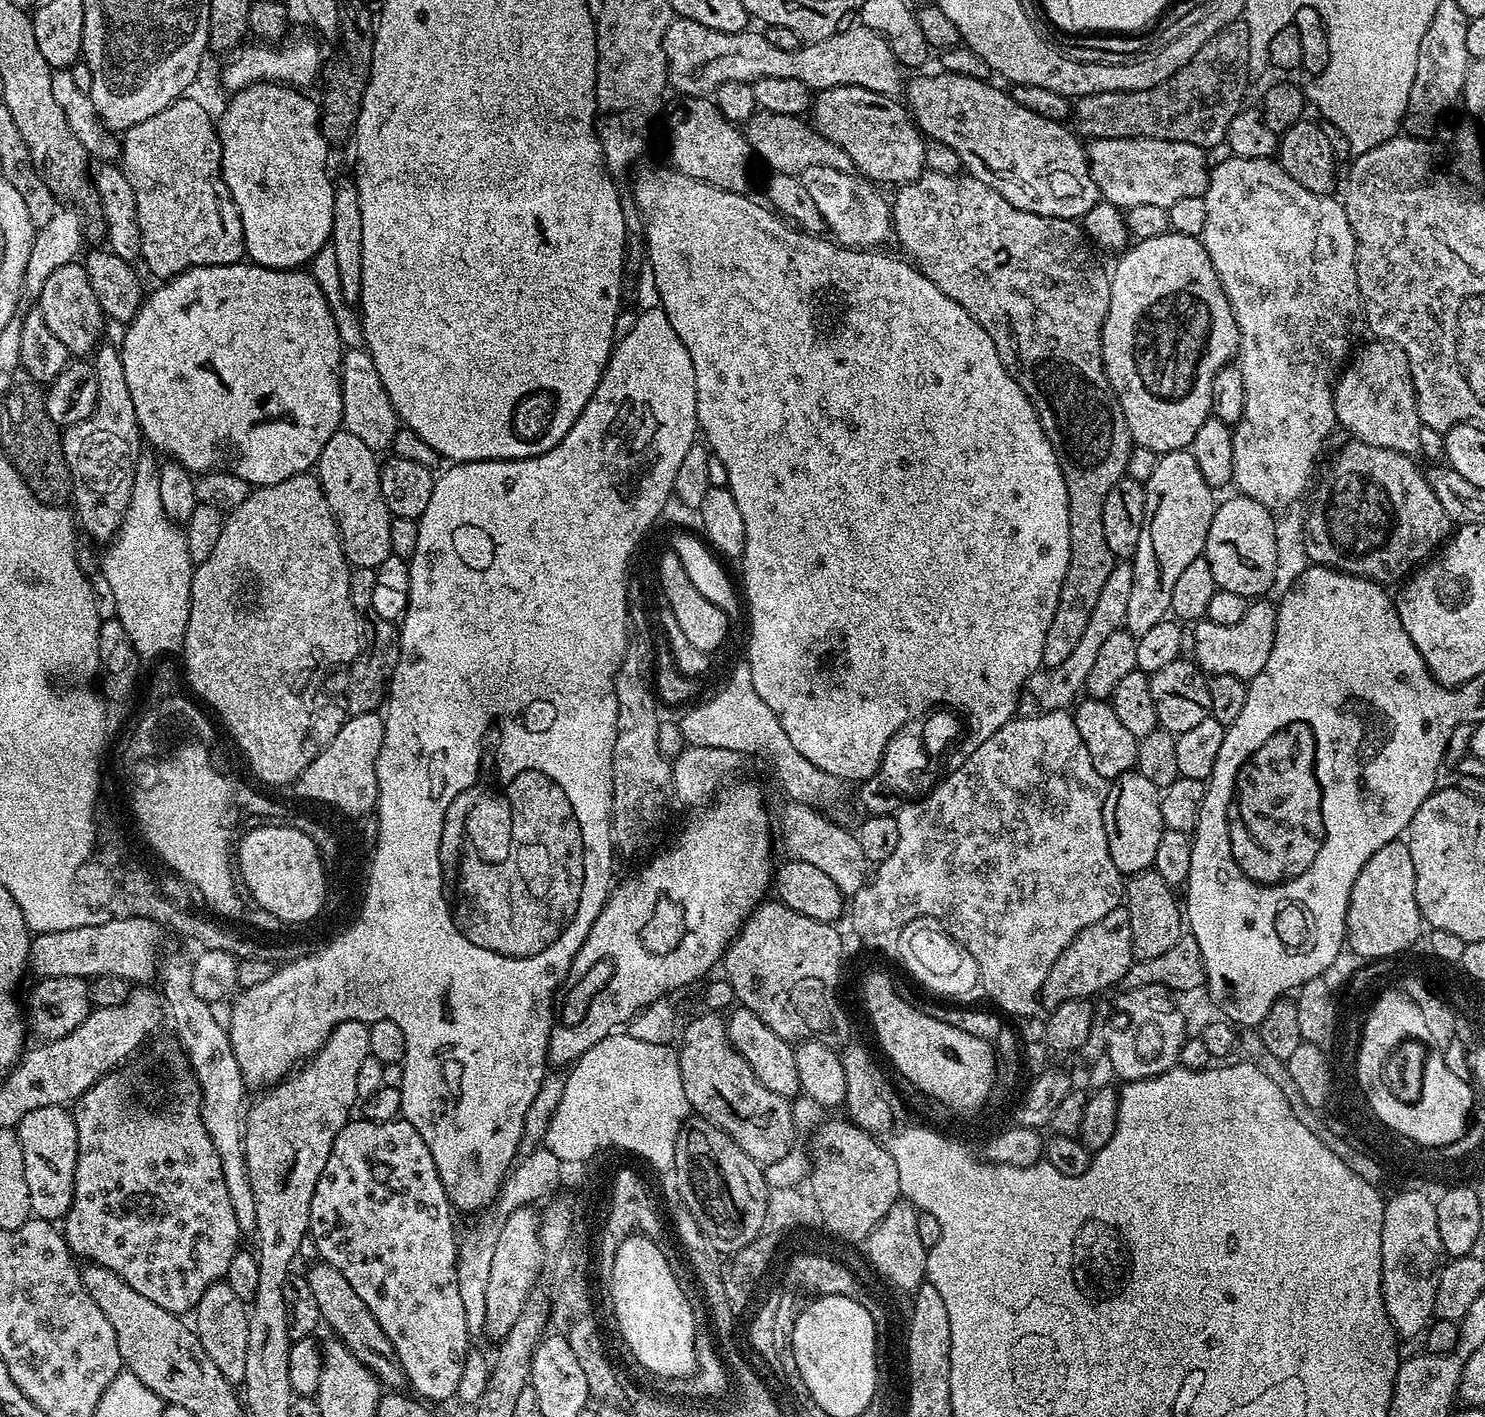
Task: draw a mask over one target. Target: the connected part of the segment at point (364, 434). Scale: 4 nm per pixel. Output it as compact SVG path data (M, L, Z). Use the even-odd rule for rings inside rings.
M363 347L350 348L340 361L340 385L342 386L343 431L354 434L373 450L387 449L398 427L398 417L382 382L378 370L374 370L372 356Z

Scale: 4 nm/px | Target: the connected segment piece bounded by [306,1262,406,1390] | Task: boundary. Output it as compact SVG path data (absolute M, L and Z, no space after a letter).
M316 1262L312 1269L307 1269L306 1275L310 1291L318 1302L321 1321L336 1331L333 1332L335 1339L343 1342L350 1354L354 1354L354 1358L358 1358L362 1366L366 1366L375 1374L381 1385L392 1390L403 1389L406 1384L404 1371L398 1362L394 1346L390 1346L390 1338L386 1338L382 1326L378 1326L374 1314L366 1310L366 1302L358 1298L358 1293L350 1287L350 1282L346 1282L345 1276L334 1270L334 1266L323 1262Z

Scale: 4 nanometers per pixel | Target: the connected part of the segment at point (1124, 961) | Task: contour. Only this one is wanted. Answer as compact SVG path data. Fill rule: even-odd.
M1121 906L1110 910L1106 918L1086 926L1086 930L1079 932L1074 942L1062 950L1058 962L1050 966L1050 974L1044 983L1043 1007L1051 1010L1068 999L1092 998L1099 988L1119 985L1133 962L1130 914L1127 907Z

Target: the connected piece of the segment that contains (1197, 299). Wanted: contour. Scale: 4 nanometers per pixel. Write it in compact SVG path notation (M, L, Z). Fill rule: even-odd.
M1170 230L1166 234L1158 234L1158 238L1135 241L1119 253L1118 259L1120 261L1117 262L1116 269L1111 269L1110 272L1110 310L1100 331L1104 372L1108 375L1110 386L1122 406L1122 414L1126 418L1126 426L1132 439L1139 447L1149 448L1158 454L1185 451L1191 445L1194 434L1198 434L1198 426L1202 426L1202 422L1206 422L1206 418L1212 412L1212 387L1218 370L1227 366L1237 355L1240 346L1240 331L1232 307L1226 298L1226 290L1222 290L1222 282L1214 270L1214 262L1210 262L1210 254L1206 254L1203 239Z

